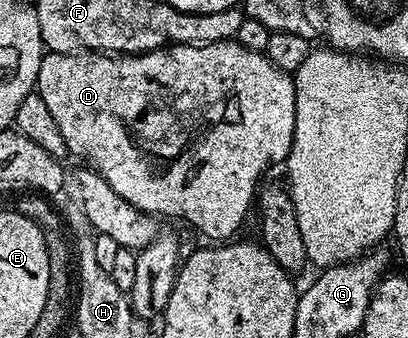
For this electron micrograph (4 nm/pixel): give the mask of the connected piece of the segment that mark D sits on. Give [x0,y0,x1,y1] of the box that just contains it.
[35,39,296,243]

